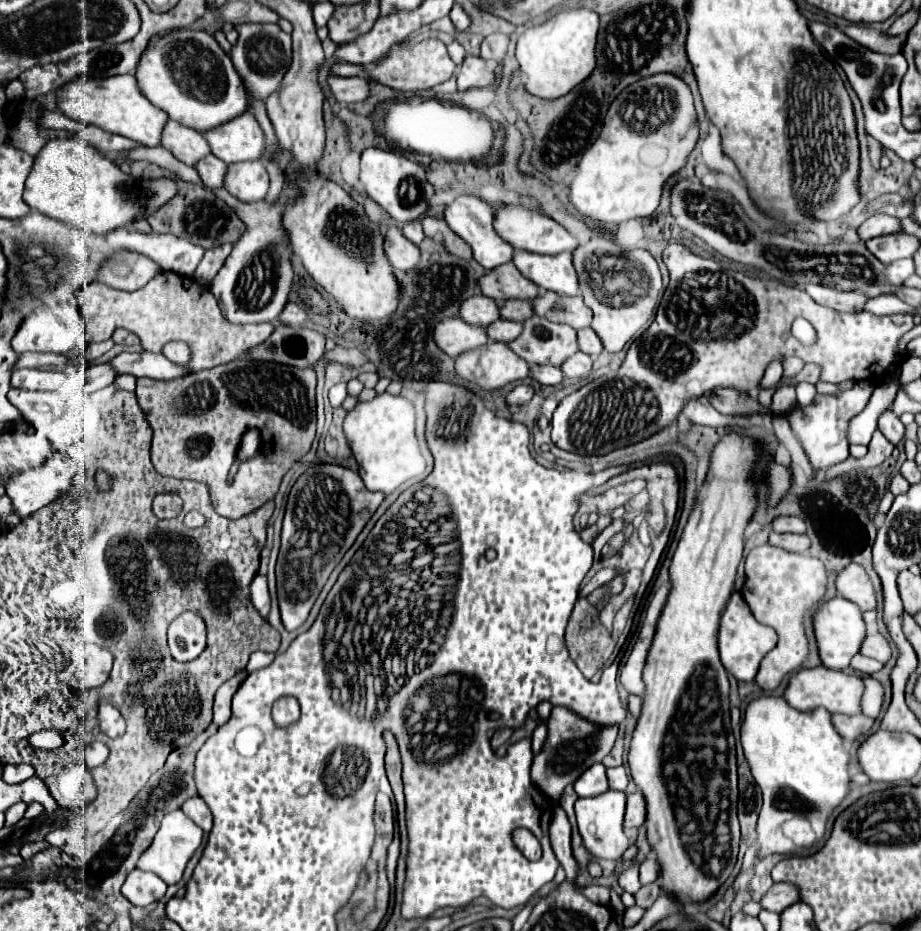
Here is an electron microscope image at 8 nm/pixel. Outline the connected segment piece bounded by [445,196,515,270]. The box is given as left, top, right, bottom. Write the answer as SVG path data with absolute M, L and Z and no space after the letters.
M459 196L455 202L451 202L447 208L445 208L445 222L449 224L449 228L461 236L473 250L473 258L485 268L485 270L493 270L501 264L507 264L513 260L513 254L515 254L515 248L507 242L503 242L501 236L497 236L495 232L495 210L479 200L479 198L473 198L473 196Z

